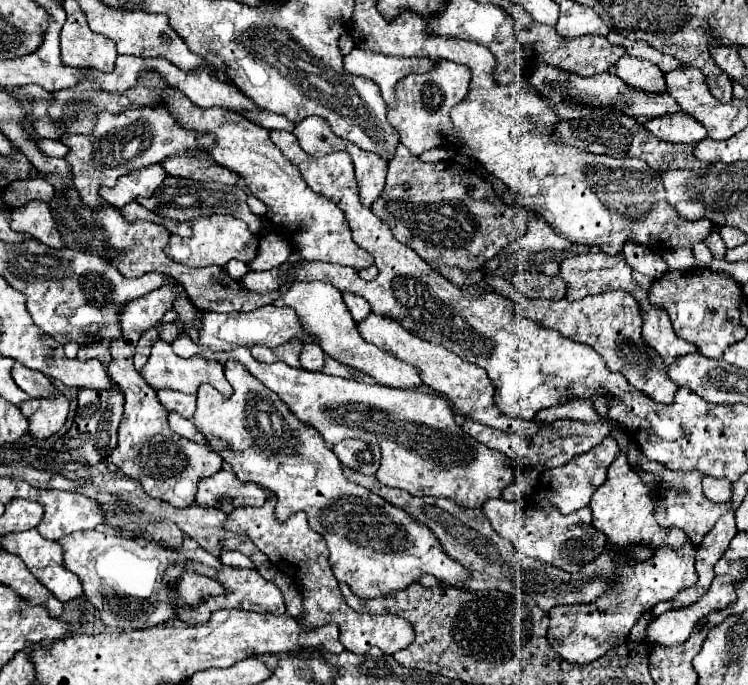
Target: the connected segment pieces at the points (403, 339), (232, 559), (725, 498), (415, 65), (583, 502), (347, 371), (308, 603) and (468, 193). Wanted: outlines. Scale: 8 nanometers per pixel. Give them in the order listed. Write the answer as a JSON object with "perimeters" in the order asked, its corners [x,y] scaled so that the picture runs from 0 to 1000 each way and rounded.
{"perimeters":[[[[495,455],[492,464],[487,470],[479,470],[476,476],[479,476],[481,491],[489,499],[503,502],[505,508],[521,514],[524,520],[529,520],[532,526],[537,526],[543,531],[556,534],[564,558],[570,564],[580,566],[583,572],[588,572],[591,578],[599,578],[604,593],[612,601],[618,601],[620,607],[626,607],[626,610],[631,610],[631,613],[636,613],[642,619],[674,628],[674,631],[690,631],[695,636],[714,636],[717,634],[719,619],[701,616],[701,613],[693,613],[693,610],[679,610],[676,604],[668,604],[668,599],[660,590],[660,561],[655,558],[652,546],[642,534],[620,528],[615,520],[610,520],[607,514],[596,511],[588,502],[578,502],[578,499],[561,496],[551,485],[540,482],[540,476],[535,476],[535,470],[529,470],[527,464],[513,464],[508,458]]],[[[299,806],[299,809],[294,812],[294,820],[297,820],[297,823],[305,823],[305,826],[313,826],[313,829],[340,829],[340,826],[337,826],[337,818],[329,815],[329,812],[321,809],[321,806]]],[[[944,695],[939,701],[939,709],[941,709],[941,724],[952,733],[960,733],[960,736],[973,736],[976,727],[979,727],[979,704],[973,704],[971,698],[952,698],[952,695]]],[[[479,70],[460,85],[463,105],[500,117],[508,126],[516,152],[527,149],[527,128],[537,114],[543,114],[548,105],[572,105],[580,99],[580,93],[583,88],[575,85],[532,85],[505,76],[487,76]]],[[[818,636],[807,639],[799,651],[794,651],[791,657],[786,657],[786,660],[781,660],[781,663],[773,663],[770,669],[765,669],[765,672],[757,674],[754,680],[741,683],[741,686],[730,686],[730,689],[722,695],[722,704],[719,704],[722,721],[727,721],[727,724],[730,724],[749,747],[754,747],[754,750],[786,739],[791,721],[794,721],[797,712],[807,704],[810,686],[813,686],[813,680],[818,677],[818,669],[826,666],[826,660],[829,660],[826,645],[824,645]]],[[[439,517],[433,520],[433,534],[430,534],[430,540],[428,543],[433,543],[433,546],[441,546],[441,549],[460,549],[460,552],[476,552],[476,546],[473,546],[473,540],[471,537],[465,537],[465,534],[460,534],[457,528],[449,528],[447,523],[441,523]]],[[[358,718],[353,739],[316,742],[310,750],[305,750],[299,771],[313,780],[332,782],[340,791],[340,797],[345,797],[369,829],[374,829],[382,841],[388,841],[396,850],[396,855],[404,867],[404,879],[406,879],[406,902],[398,902],[401,914],[425,917],[425,914],[436,911],[436,905],[452,911],[455,937],[460,940],[463,949],[468,949],[473,955],[487,955],[497,943],[505,943],[513,955],[527,955],[527,952],[548,943],[548,937],[553,934],[553,920],[540,902],[524,899],[524,896],[513,896],[513,899],[481,896],[481,893],[473,893],[460,879],[452,850],[439,823],[439,803],[436,803],[433,785],[412,768],[406,747],[390,750],[390,756],[385,756],[382,762],[369,759],[366,736],[369,736],[369,724],[366,724],[366,718]]],[[[540,210],[532,213],[527,234],[519,239],[519,257],[516,257],[516,274],[511,286],[500,295],[497,309],[521,330],[527,347],[543,359],[548,359],[567,382],[572,382],[578,391],[591,388],[610,388],[620,400],[628,400],[631,394],[644,391],[652,380],[658,380],[671,362],[676,362],[682,353],[690,353],[703,342],[703,304],[684,304],[674,298],[655,266],[642,260],[636,251],[628,251],[626,245],[615,242],[612,236],[564,236],[553,225],[543,219]]]]}

